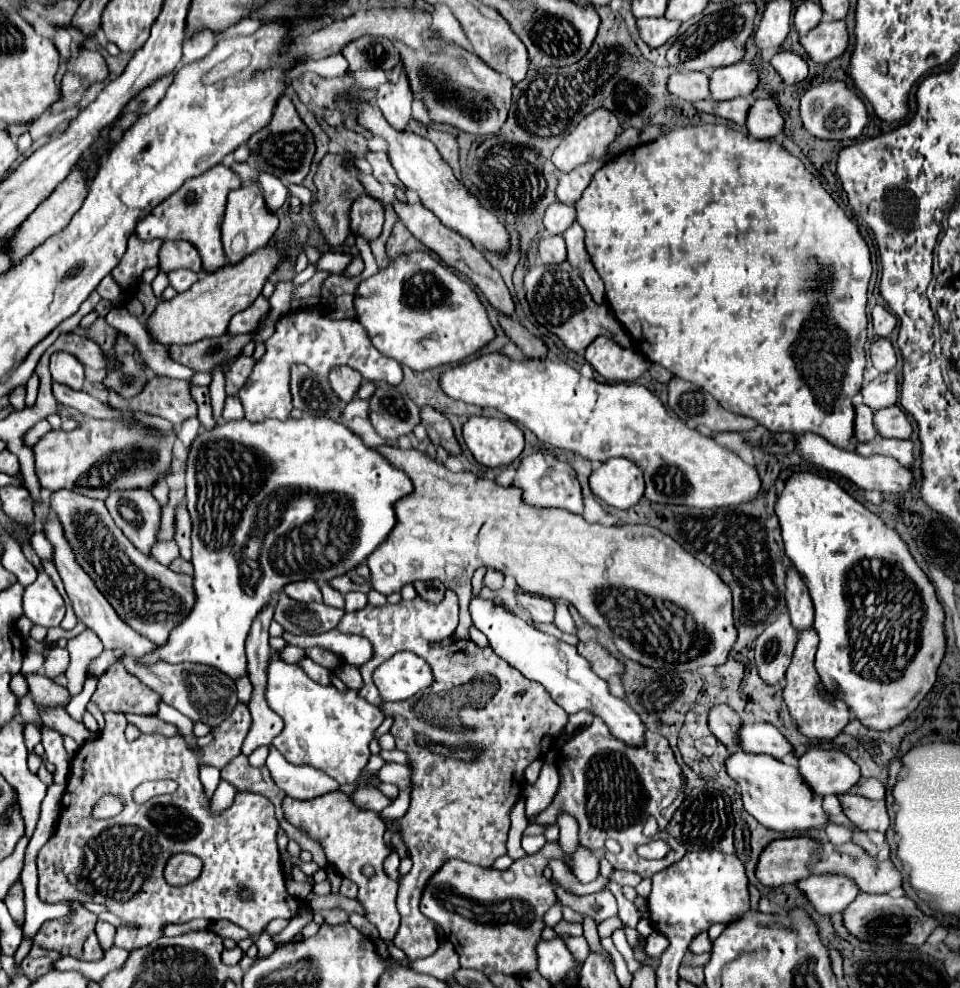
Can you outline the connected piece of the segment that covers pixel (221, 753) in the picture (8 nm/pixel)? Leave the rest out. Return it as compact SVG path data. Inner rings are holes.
M238 703L232 715L214 729L213 741L193 751L188 749L184 739L178 735L164 737L160 733L154 733L154 735L142 733L136 741L128 741L124 737L124 725L126 725L124 713L106 713L104 719L106 719L106 727L96 737L96 741L84 743L76 751L76 757L72 757L72 771L68 775L68 785L62 797L62 809L60 809L56 833L38 851L36 857L38 897L44 903L94 901L92 895L96 895L98 903L104 903L104 905L108 903L106 909L126 923L116 927L114 945L128 951L150 945L156 937L162 935L160 929L166 923L188 923L200 917L208 921L228 919L256 937L264 931L264 927L272 919L276 917L292 919L294 915L304 911L304 905L296 897L290 897L284 885L284 869L282 869L280 851L276 845L278 821L274 817L274 805L264 795L240 791L236 793L234 803L228 809L220 813L212 813L208 795L198 779L198 765L210 765L221 770L241 753L242 743L252 725L252 717L246 705ZM152 779L174 779L178 783L178 791L164 797L164 803L144 803L144 805L134 803L132 791L138 787L138 783L152 781ZM104 793L120 793L124 797L126 809L122 813L122 821L96 823L94 819L90 819L90 811L96 797ZM174 853L192 853L202 859L204 869L196 881L184 887L170 887L164 881L162 877L164 865ZM242 891L250 891L250 897L248 899L242 897Z

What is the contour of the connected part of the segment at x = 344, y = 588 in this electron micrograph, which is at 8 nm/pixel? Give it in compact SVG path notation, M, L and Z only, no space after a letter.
M342 575L333 578L330 581L330 585L336 590L338 590L339 592L341 592L342 594L346 594L350 591L361 591L366 594L370 592L369 582L363 585L358 585L353 583L347 575Z

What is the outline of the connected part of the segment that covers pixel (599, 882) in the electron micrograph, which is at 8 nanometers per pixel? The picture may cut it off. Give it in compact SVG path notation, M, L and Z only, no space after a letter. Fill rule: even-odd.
M552 859L550 861L550 869L552 869L552 877L556 880L556 883L566 889L568 893L574 893L574 895L588 895L588 893L596 893L600 889L606 887L608 879L606 877L598 877L590 883L580 883L574 873L570 873L570 869L562 863L562 861L556 861Z

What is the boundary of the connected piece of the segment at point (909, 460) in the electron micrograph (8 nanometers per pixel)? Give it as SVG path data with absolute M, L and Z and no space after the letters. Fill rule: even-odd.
M878 437L878 441L860 443L856 447L856 451L864 457L866 455L890 455L890 457L898 459L904 467L912 467L912 463L914 463L914 445L910 439L900 441L900 439Z

